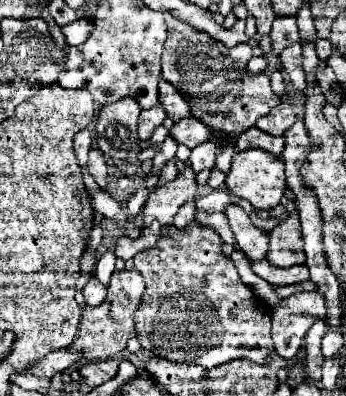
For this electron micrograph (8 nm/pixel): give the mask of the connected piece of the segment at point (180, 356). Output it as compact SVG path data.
M192 222L180 230L162 226L154 248L136 254L134 268L144 276L144 306L136 310L136 338L152 354L214 368L224 362L246 358L266 364L274 354L270 336L270 310L260 308L252 290L240 282L234 262L222 252L222 238L206 224Z

